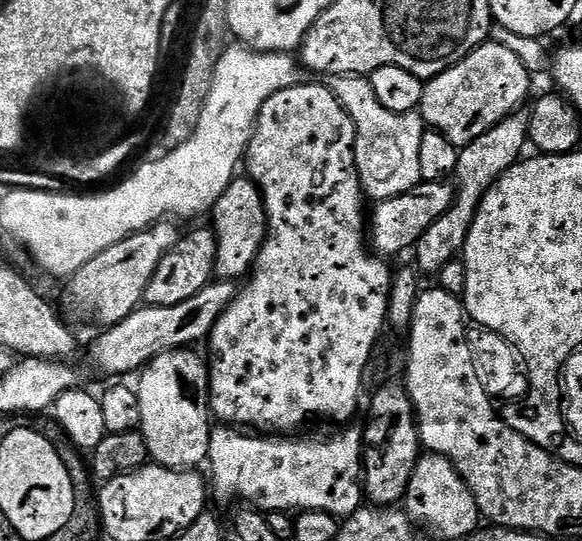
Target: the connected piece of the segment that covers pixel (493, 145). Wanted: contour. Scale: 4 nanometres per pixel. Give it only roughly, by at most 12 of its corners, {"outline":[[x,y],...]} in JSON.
{"outline":[[509,114],[458,152],[454,203],[418,241],[436,276],[466,247],[486,193],[523,157],[530,115]]}

